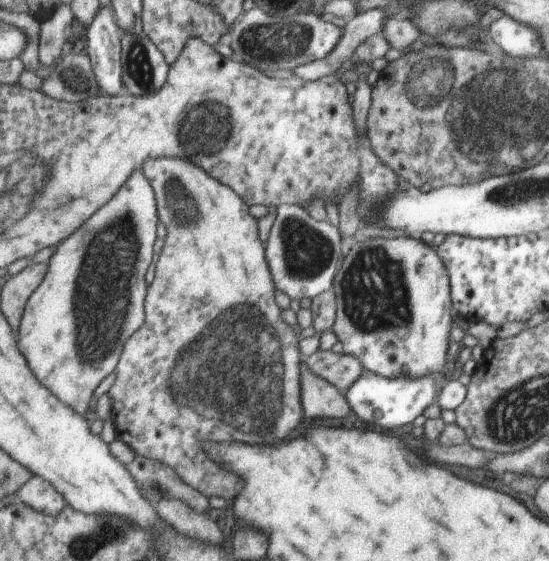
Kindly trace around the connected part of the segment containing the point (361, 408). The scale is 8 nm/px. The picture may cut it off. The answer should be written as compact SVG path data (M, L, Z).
M363 372L347 387L344 396L348 406L355 415L371 425L385 427L385 423L395 423L393 427L401 427L405 421L411 421L415 417L415 401L417 401L417 413L421 413L429 403L431 403L431 393L429 393L429 383L433 375L421 377L381 377L372 372Z

